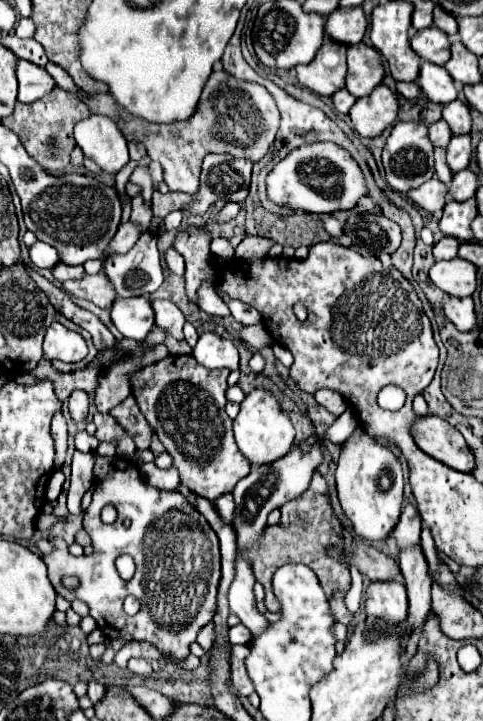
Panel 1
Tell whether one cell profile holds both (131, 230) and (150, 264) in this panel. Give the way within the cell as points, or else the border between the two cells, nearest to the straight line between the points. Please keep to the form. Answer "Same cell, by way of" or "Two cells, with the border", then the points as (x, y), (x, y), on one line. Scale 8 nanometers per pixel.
Two cells, with the border (103, 263), (108, 256), (113, 256), (113, 253), (125, 254), (129, 252), (139, 240), (141, 234)

